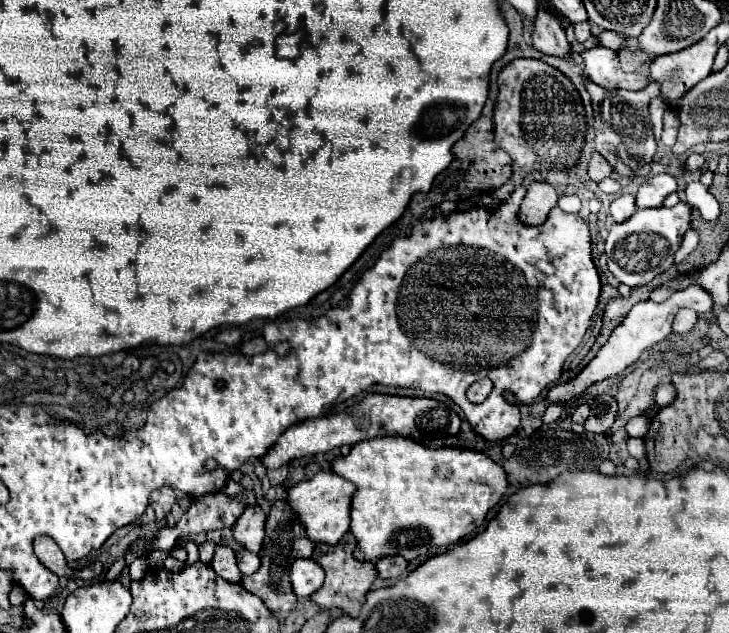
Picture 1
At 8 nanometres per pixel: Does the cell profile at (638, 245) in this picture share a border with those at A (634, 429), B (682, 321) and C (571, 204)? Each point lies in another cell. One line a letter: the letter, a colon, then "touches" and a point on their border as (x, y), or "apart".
A: apart
B: apart
C: apart

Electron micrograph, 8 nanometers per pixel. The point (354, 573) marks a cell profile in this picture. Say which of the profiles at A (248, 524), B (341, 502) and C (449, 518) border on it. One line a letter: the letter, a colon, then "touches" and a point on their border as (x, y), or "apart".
A: apart
B: touches (332, 544)
C: touches (354, 550)

